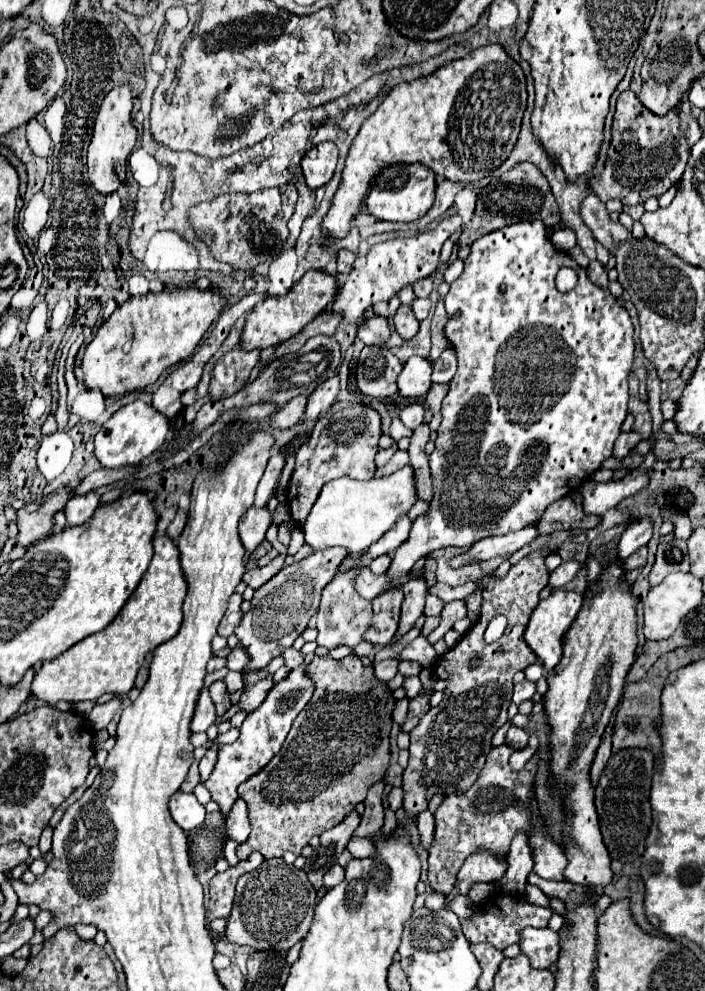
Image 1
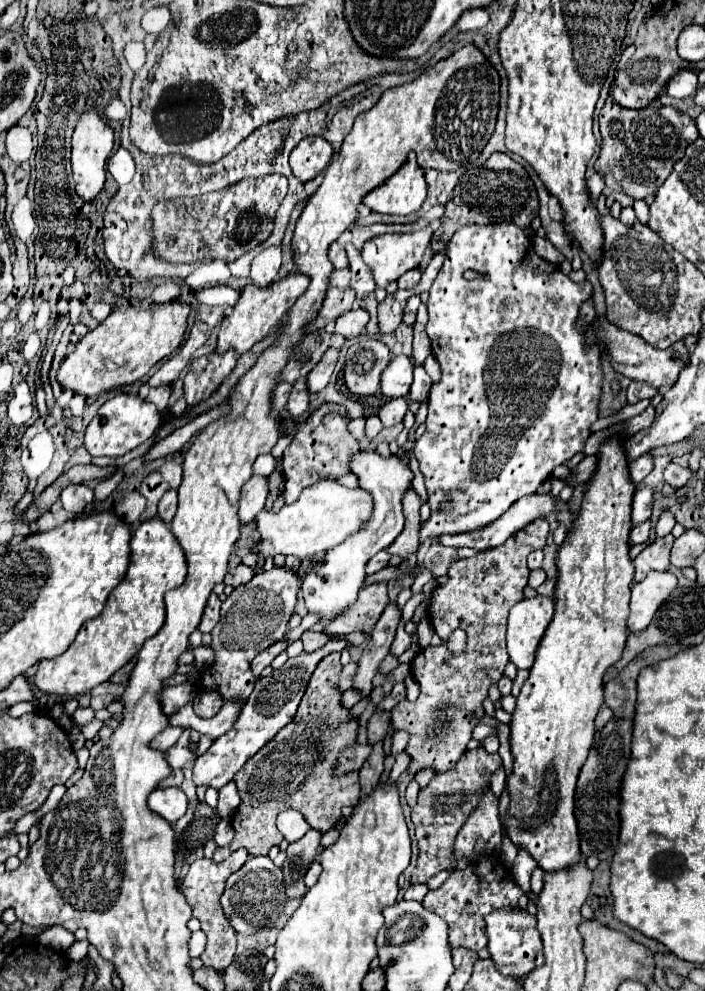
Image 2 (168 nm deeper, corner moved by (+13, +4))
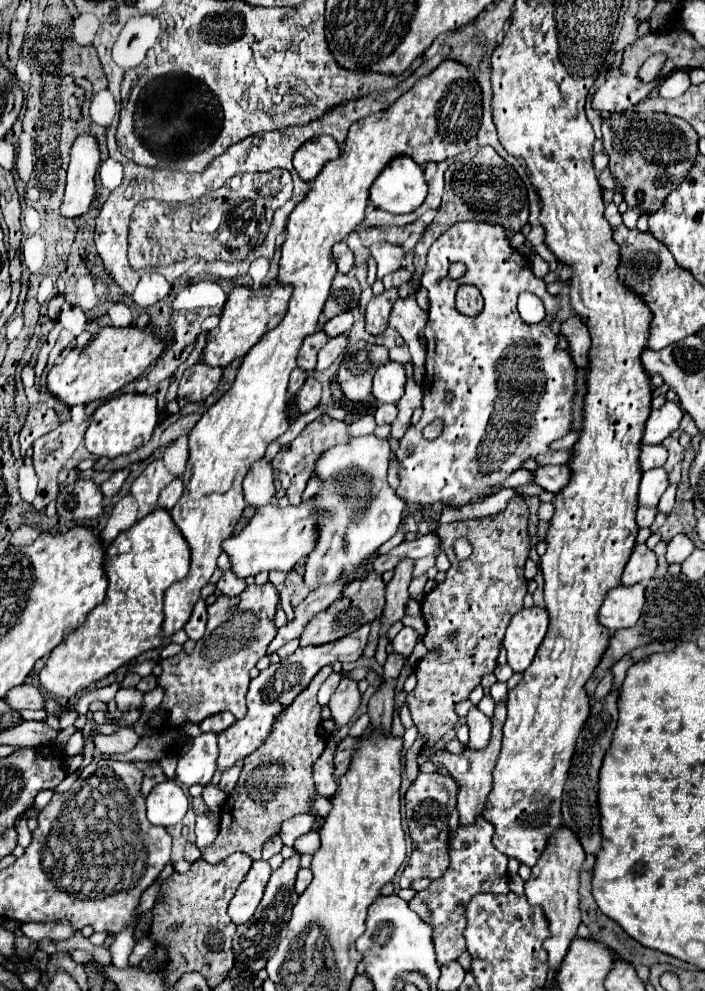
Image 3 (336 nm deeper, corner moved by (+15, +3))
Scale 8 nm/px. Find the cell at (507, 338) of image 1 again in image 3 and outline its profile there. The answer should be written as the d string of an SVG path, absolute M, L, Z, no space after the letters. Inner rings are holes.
M462 221L462 223L456 223L454 227L450 227L446 233L440 235L440 239L430 247L428 251L428 265L424 269L424 277L422 277L422 287L428 289L428 295L430 295L430 309L428 309L428 323L424 327L424 339L426 339L426 373L424 373L424 381L422 381L422 391L424 391L424 413L422 413L422 419L418 421L416 427L410 427L406 431L406 435L400 439L400 449L396 451L396 457L398 461L402 463L400 467L400 483L396 489L396 494L402 497L409 503L435 503L440 501L442 505L446 507L452 507L452 509L460 509L464 507L466 503L476 503L476 501L484 501L488 499L492 491L498 483L506 481L514 471L522 469L522 465L528 461L528 459L536 459L540 453L552 453L552 443L558 441L560 437L568 435L572 431L572 405L574 405L574 397L576 397L576 377L578 377L578 369L574 367L574 361L570 357L568 351L560 351L556 345L558 345L558 337L552 329L552 323L556 319L556 313L560 309L560 295L552 295L548 293L546 289L546 281L544 279L538 279L534 273L532 273L532 263L528 261L526 255L522 255L518 249L514 249L510 245L510 239L508 239L508 233L502 225L492 225L492 223L474 223L474 221ZM456 261L462 261L466 265L466 273L464 277L452 281L448 277L448 267ZM460 285L476 285L484 297L484 309L478 317L466 317L462 313L456 311L456 291ZM522 291L534 291L536 295L540 295L544 307L546 307L546 319L540 321L538 325L528 325L520 319L518 315L518 309L516 309L516 301L518 301L518 295ZM446 395L452 395L450 401L446 401ZM440 419L444 429L442 429L442 435L436 437L434 441L428 441L422 437L422 427ZM408 447L412 447L412 453L408 455Z

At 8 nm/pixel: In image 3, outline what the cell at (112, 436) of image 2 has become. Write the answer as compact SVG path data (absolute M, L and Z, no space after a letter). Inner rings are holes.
M124 393L114 399L108 399L102 403L86 429L84 445L86 449L96 457L118 457L126 455L144 443L150 441L154 427L158 425L158 409L156 409L156 397L152 395L140 395L140 393Z

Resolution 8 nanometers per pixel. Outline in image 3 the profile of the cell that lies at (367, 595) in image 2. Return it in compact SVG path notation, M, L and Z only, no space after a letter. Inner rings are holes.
M374 571L368 573L368 577L362 581L360 591L352 597L352 599L338 599L334 601L326 611L318 613L304 629L304 633L300 635L300 645L324 645L324 643L332 643L336 639L346 637L348 633L360 629L366 623L372 623L374 619L380 617L380 613L384 611L384 581L380 575L376 575Z

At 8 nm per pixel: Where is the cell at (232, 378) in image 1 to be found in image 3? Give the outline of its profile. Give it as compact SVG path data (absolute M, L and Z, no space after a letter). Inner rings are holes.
M202 361L188 367L180 379L178 387L178 405L186 407L188 403L204 401L220 383L222 367L210 367Z

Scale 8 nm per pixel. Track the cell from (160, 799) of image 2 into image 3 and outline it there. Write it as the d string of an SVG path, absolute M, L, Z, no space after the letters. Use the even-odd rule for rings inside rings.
M172 779L156 785L146 797L148 821L152 825L170 827L182 821L188 811L188 795Z

